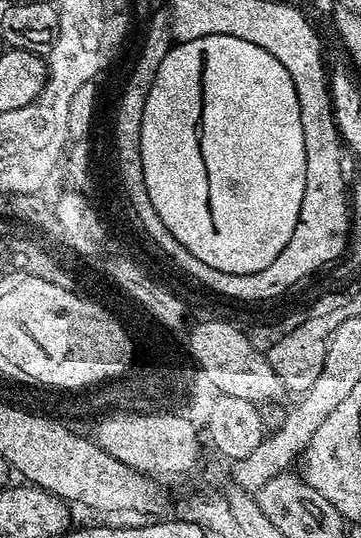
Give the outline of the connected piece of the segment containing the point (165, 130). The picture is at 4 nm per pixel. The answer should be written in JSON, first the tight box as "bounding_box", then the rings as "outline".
{"bounding_box":[140,33,298,273],"outline":[[[217,33],[171,44],[164,63],[160,63],[156,71],[156,79],[152,79],[148,103],[144,103],[140,159],[144,165],[144,187],[152,199],[152,207],[156,207],[164,227],[168,227],[196,259],[209,259],[210,265],[234,265],[234,273],[247,273],[250,265],[266,265],[264,257],[274,257],[274,249],[282,246],[282,233],[286,233],[290,221],[290,197],[298,197],[298,104],[292,103],[290,80],[284,79],[273,57],[268,57],[263,48],[236,35]]]}

